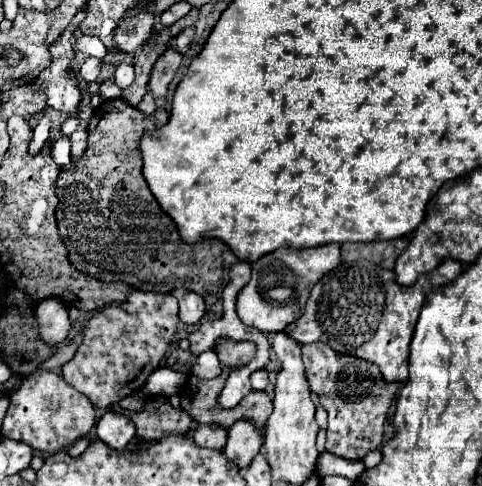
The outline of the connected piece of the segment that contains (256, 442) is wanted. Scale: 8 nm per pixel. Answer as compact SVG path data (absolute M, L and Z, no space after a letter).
M242 418L228 430L228 442L224 446L224 452L240 468L246 468L248 462L252 462L252 458L260 452L262 444L264 444L262 428L256 426L252 420Z

